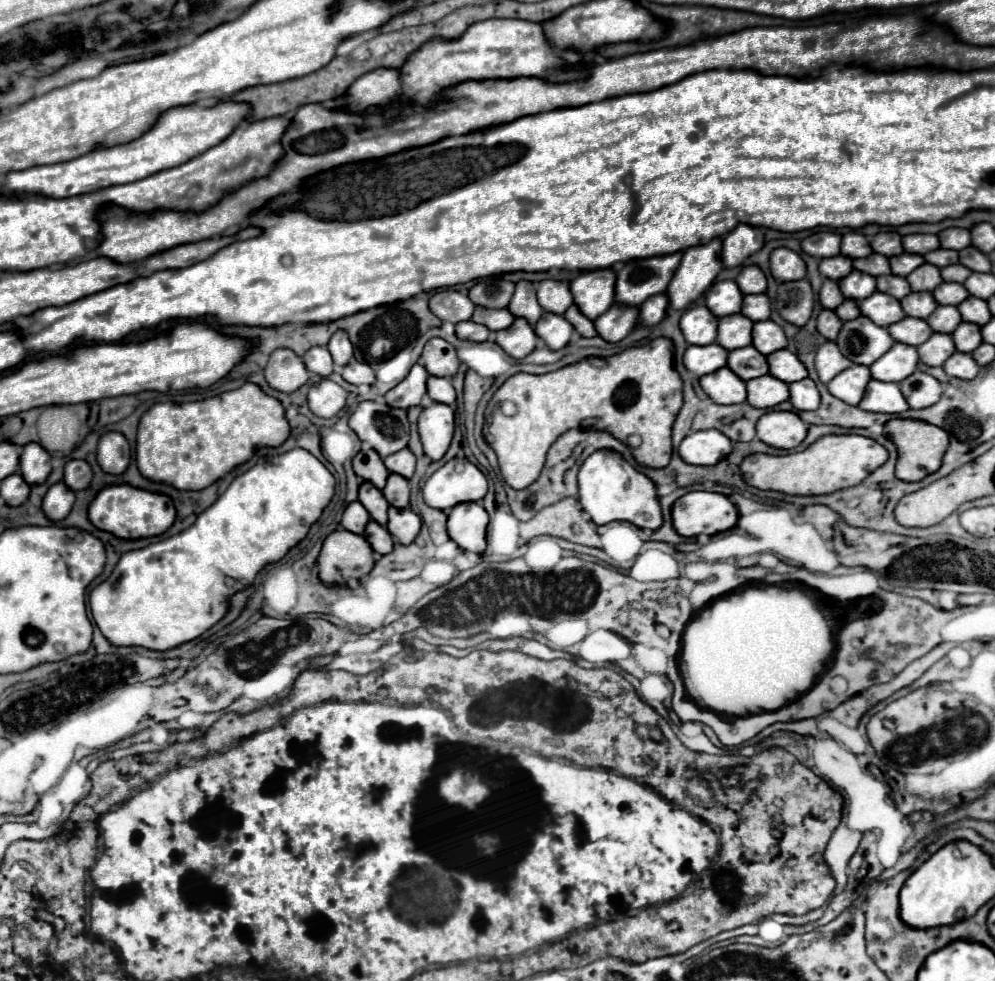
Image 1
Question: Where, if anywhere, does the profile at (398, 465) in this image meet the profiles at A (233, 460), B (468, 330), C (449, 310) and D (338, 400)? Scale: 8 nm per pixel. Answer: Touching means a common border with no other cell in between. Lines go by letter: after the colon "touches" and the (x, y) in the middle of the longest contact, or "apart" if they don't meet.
A: apart
B: apart
C: apart
D: apart

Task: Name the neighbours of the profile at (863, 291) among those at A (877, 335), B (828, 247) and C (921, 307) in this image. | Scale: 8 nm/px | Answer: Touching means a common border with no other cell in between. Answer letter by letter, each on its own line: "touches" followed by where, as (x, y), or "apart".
A: apart
B: apart
C: apart

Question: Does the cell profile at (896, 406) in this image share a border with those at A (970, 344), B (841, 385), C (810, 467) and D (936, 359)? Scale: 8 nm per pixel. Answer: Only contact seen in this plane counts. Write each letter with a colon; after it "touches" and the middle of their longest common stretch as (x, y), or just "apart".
A: apart
B: touches (864, 392)
C: apart
D: apart

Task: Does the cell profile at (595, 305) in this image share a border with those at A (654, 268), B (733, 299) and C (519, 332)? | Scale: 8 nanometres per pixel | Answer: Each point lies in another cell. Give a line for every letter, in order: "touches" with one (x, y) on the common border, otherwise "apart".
A: touches (615, 285)
B: apart
C: apart

